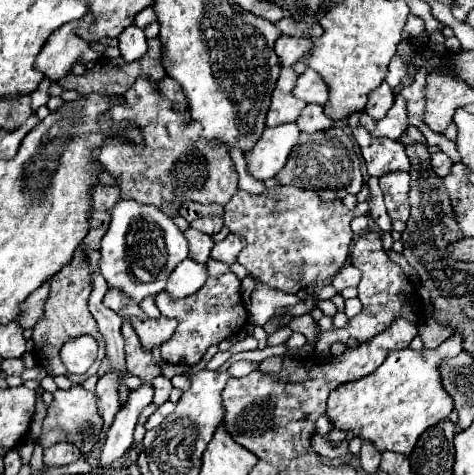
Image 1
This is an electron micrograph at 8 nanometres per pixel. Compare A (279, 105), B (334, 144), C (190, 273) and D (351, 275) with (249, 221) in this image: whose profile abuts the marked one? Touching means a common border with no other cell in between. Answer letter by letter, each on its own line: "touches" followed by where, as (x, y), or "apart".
A: apart
B: touches (299, 187)
C: apart
D: touches (338, 271)

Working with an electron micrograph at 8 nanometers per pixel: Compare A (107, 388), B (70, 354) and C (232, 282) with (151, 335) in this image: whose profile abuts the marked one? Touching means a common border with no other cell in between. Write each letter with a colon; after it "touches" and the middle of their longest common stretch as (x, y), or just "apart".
A: apart
B: apart
C: touches (175, 328)

